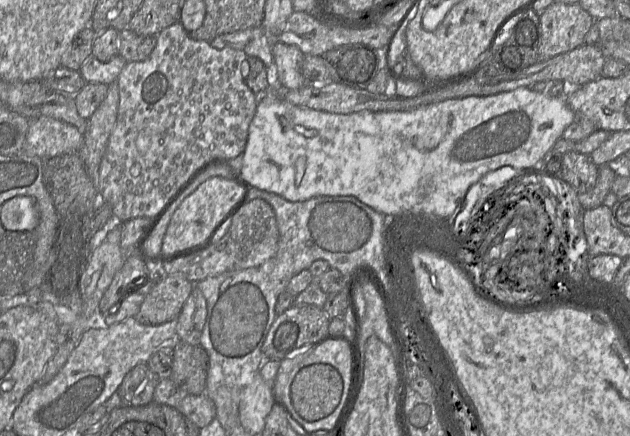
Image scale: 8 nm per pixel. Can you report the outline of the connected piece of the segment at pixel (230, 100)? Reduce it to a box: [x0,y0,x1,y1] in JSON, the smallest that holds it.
[98,22,259,223]

